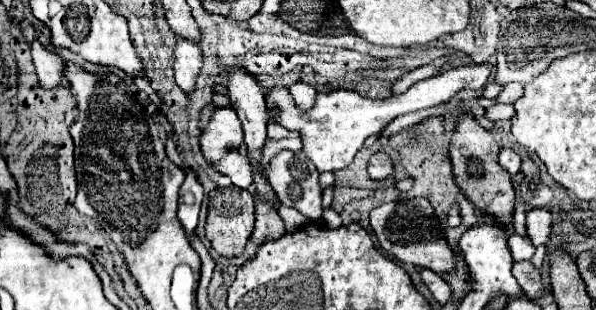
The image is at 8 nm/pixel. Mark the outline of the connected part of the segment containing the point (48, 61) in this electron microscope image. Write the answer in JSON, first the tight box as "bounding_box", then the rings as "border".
{"bounding_box":[30,41,68,89],"border":[[[34,41],[30,45],[32,49],[32,61],[34,61],[34,67],[36,67],[36,75],[38,75],[38,83],[46,89],[54,89],[54,87],[60,87],[60,85],[68,85],[66,81],[66,75],[64,75],[64,61],[46,51],[38,41]]]}

